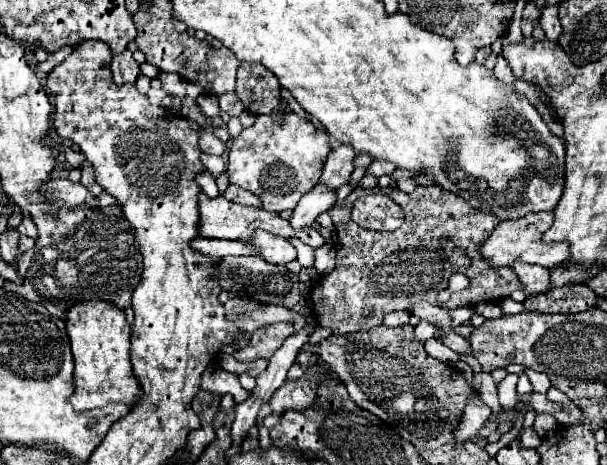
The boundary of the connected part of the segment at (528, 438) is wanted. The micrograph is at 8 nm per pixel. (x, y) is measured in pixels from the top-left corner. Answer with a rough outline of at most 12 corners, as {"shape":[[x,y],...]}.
{"shape":[[524,429],[520,445],[526,449],[538,449],[542,439],[536,431]]}

